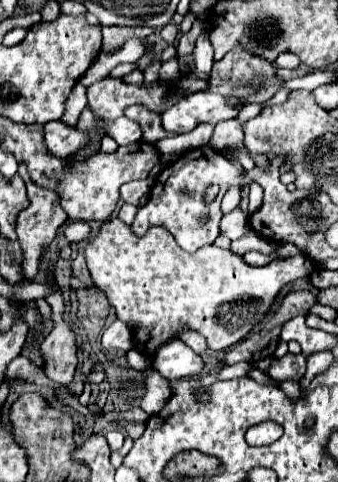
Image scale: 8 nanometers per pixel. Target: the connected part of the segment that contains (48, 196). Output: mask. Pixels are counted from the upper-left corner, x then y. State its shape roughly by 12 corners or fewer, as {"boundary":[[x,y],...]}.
{"boundary":[[18,175],[28,189],[30,207],[16,221],[24,251],[22,277],[34,281],[44,245],[68,221],[58,195]]}

